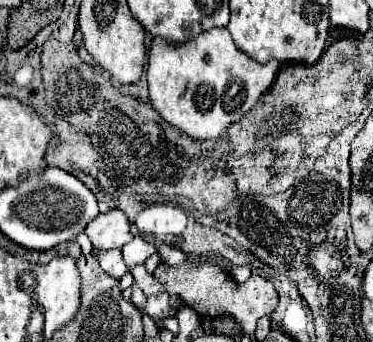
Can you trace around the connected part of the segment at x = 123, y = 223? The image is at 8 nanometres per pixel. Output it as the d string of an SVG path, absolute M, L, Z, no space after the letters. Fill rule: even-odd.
M110 210L94 218L84 230L96 250L116 250L132 240L128 220L124 212Z

